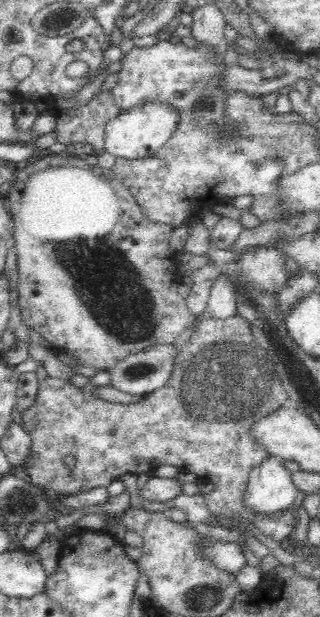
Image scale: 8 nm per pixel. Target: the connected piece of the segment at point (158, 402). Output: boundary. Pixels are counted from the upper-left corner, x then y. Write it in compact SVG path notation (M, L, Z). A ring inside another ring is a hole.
M240 314L218 322L214 319L201 322L182 346L182 353L176 360L174 371L164 387L130 404L106 401L104 397L84 391L69 381L47 376L39 383L34 405L17 415L31 439L30 452L18 465L18 470L38 487L48 489L50 494L78 495L96 487L110 487L112 481L118 480L125 472L139 470L151 461L168 463L180 471L196 474L198 483L215 485L213 490L202 496L207 510L217 519L231 523L234 515L240 515L272 541L278 541L280 545L289 542L295 532L294 510L278 519L261 519L247 514L241 504L251 470L269 459L264 447L249 437L249 427L268 412L290 403L286 387L283 387L275 370L274 360L254 338L249 320ZM68 455L75 457L74 467L64 464L64 457Z

